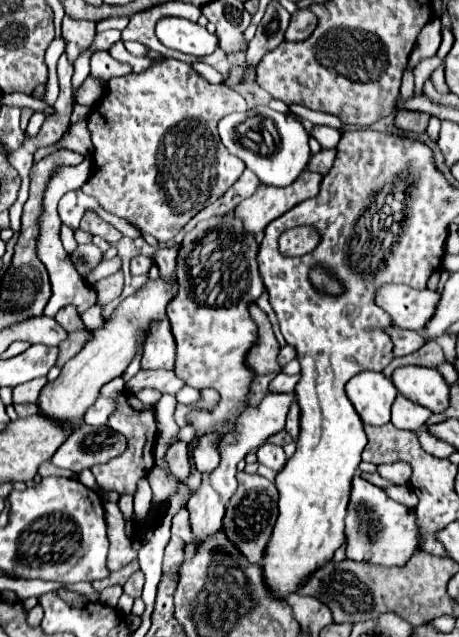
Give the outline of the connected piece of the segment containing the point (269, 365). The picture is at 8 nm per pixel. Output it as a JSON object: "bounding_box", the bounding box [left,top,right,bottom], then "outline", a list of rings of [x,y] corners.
{"bounding_box":[248,305,282,375],"outline":[[[250,305],[250,315],[258,325],[258,347],[252,347],[248,353],[248,365],[258,373],[258,375],[278,375],[282,373],[282,365],[278,363],[278,353],[280,353],[280,343],[272,331],[272,323],[268,321],[268,315],[256,305]]]}

